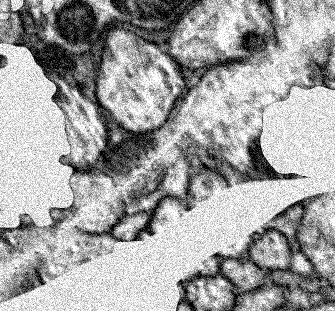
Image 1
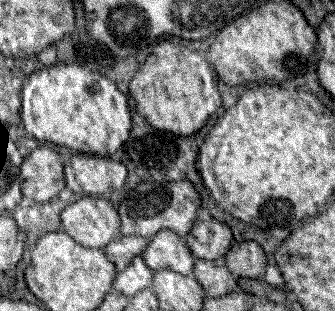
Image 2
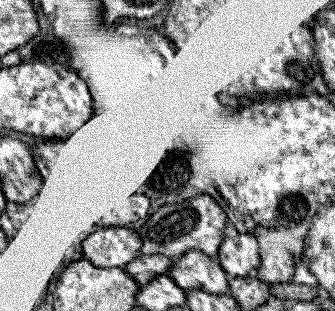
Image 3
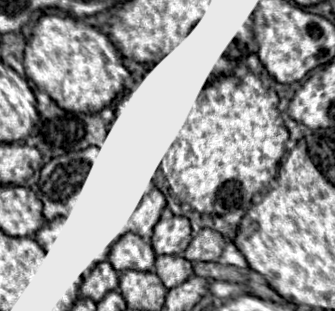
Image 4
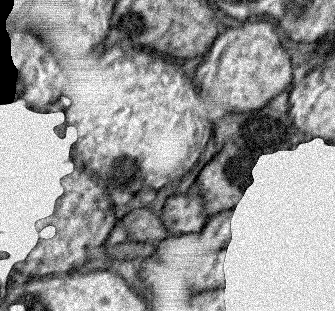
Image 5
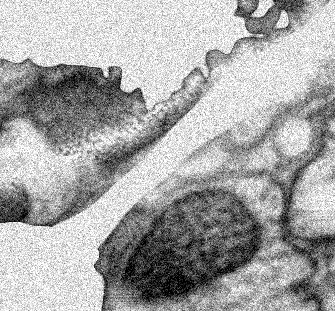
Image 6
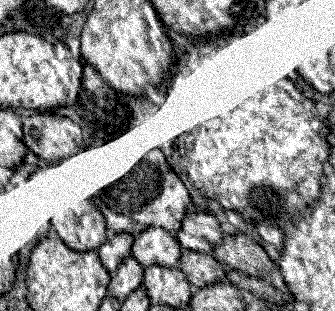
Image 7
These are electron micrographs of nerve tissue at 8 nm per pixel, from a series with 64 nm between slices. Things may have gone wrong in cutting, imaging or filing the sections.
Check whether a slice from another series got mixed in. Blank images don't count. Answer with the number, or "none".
6

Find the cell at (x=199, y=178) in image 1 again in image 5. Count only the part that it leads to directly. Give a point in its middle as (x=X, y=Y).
(x=184, y=214)

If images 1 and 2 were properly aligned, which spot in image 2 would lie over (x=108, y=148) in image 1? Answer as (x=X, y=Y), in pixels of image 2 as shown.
(x=130, y=139)

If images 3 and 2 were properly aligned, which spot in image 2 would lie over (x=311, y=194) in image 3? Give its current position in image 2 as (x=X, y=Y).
(x=299, y=202)

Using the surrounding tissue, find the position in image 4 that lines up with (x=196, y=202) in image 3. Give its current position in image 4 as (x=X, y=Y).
(x=87, y=157)

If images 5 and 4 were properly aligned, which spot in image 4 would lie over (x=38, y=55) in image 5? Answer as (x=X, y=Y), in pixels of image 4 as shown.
(x=323, y=82)

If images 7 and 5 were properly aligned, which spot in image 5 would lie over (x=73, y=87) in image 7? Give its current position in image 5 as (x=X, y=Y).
(x=298, y=112)

